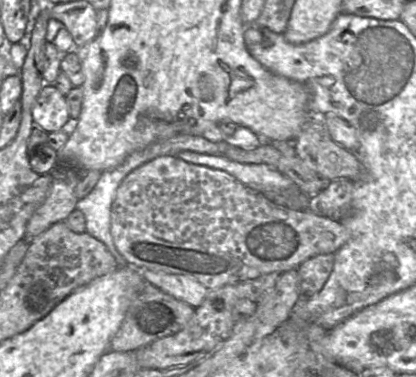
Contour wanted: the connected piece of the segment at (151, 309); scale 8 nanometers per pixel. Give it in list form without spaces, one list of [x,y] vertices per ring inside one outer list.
[[[147,282],[143,291],[129,306],[119,330],[110,342],[109,350],[118,352],[136,351],[158,339],[173,335],[188,324],[194,310],[194,307]]]

